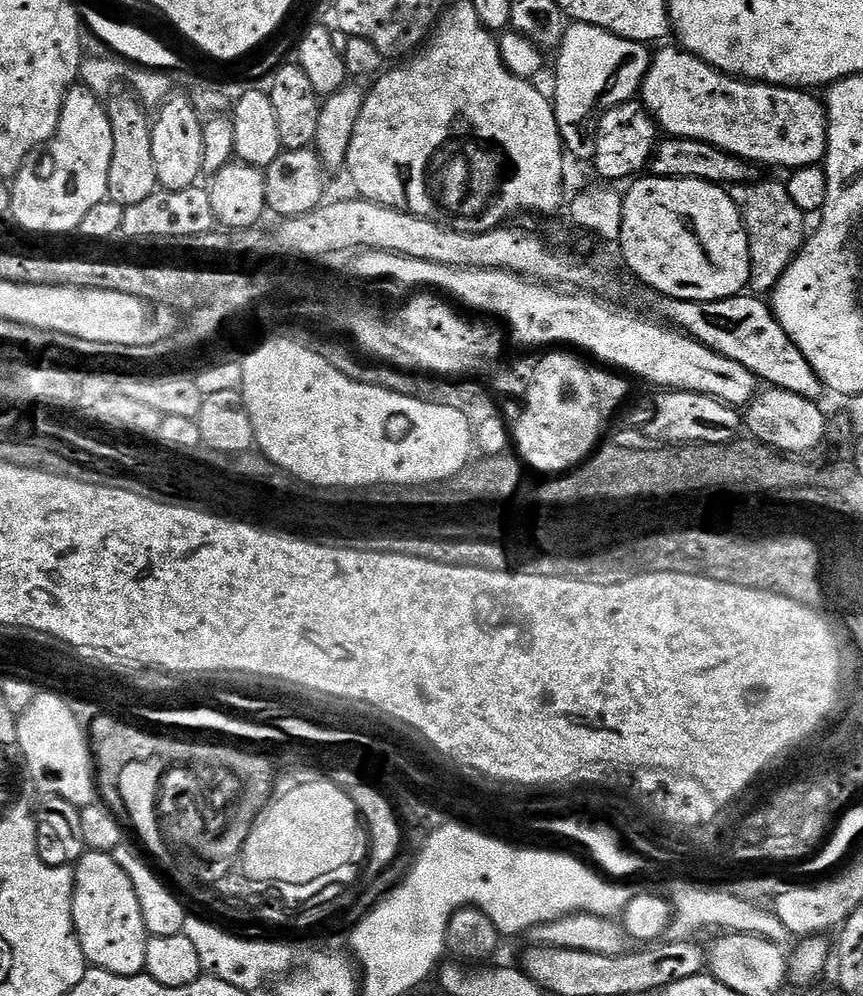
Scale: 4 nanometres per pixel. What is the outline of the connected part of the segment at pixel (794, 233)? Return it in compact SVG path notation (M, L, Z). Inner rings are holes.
M757 178L746 184L733 184L727 194L740 211L744 229L748 235L750 250L751 291L756 294L768 294L776 287L782 274L792 265L792 259L800 252L806 239L804 220L806 214L794 206L788 193L787 183Z

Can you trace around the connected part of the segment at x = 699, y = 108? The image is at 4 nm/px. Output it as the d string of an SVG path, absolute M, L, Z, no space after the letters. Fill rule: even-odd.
M679 46L673 48L664 48L660 53L651 57L648 73L642 85L642 103L647 108L648 113L654 117L657 125L661 129L665 128L668 136L681 136L682 138L694 138L701 140L707 144L718 146L718 150L734 154L738 158L747 160L753 165L773 164L776 168L788 168L787 170L795 170L798 168L811 168L819 165L825 154L828 152L828 113L819 99L815 100L813 93L808 90L797 90L794 88L777 88L774 84L762 84L750 80L741 80L734 76L727 76L725 72L719 72L716 68L711 68L706 62L702 62L702 58L698 58L694 54L684 51Z

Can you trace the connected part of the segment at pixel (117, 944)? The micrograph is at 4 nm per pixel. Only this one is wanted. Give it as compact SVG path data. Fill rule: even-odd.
M85 851L74 864L76 881L72 887L72 917L82 954L93 968L110 970L119 976L139 976L144 972L149 934L134 894L130 874L110 852Z

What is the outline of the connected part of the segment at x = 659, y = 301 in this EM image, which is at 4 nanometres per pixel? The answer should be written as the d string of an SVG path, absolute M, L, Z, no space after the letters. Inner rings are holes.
M651 293L650 304L667 323L702 342L716 353L739 362L769 387L784 389L807 400L819 401L826 389L805 356L781 328L771 307L754 294L731 296L729 299L698 303L693 300L672 299Z

